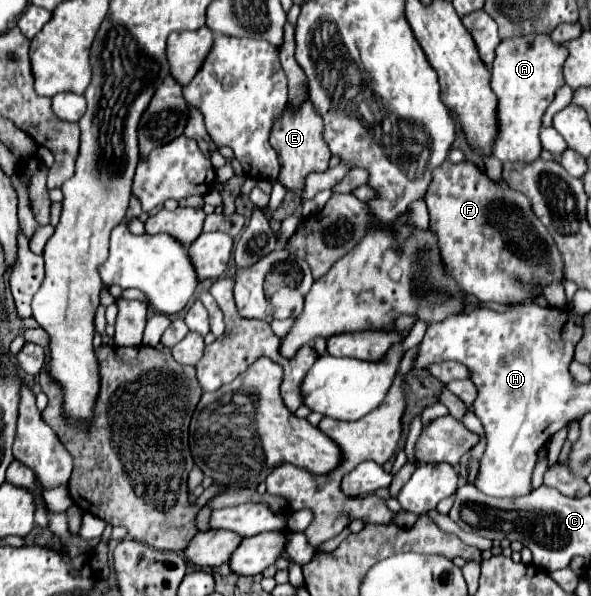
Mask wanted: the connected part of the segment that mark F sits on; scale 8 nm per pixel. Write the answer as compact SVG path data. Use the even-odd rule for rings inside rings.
M444 162L432 172L432 182L428 186L428 192L424 196L430 212L430 230L436 234L440 260L454 278L454 282L460 286L462 292L476 296L482 302L518 302L518 298L526 298L526 286L528 284L540 284L542 288L554 280L562 280L562 256L558 254L554 240L550 238L550 232L542 222L538 222L536 214L530 210L530 202L522 198L522 194L510 190L510 186L492 182L480 168L472 162ZM518 276L522 284L516 284L512 278Z

